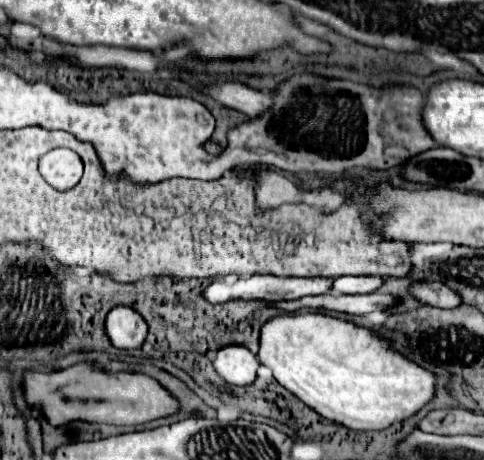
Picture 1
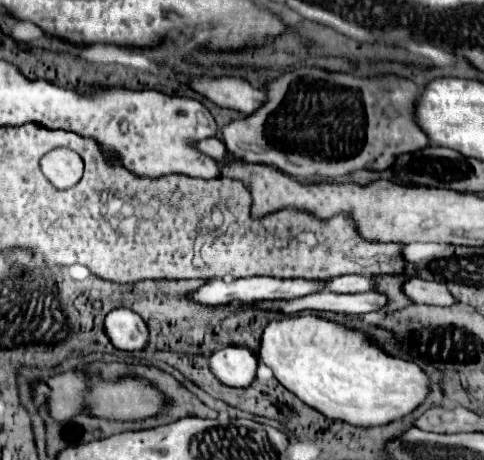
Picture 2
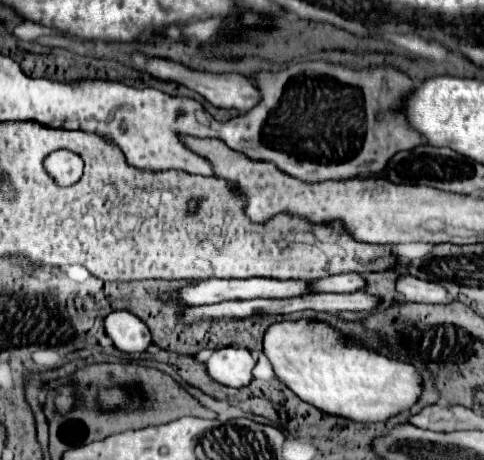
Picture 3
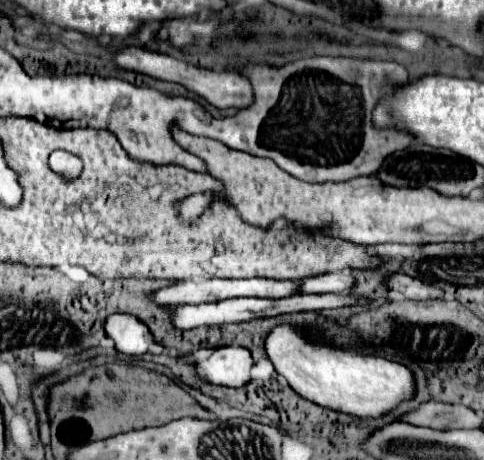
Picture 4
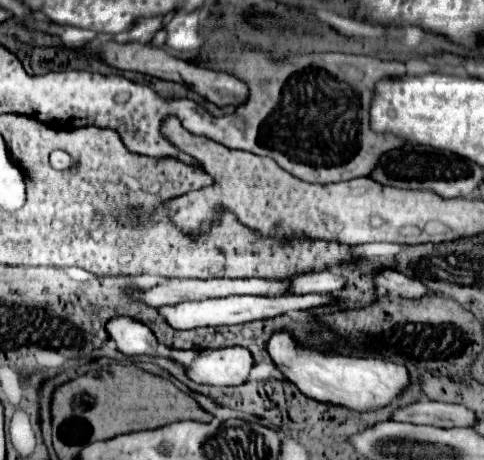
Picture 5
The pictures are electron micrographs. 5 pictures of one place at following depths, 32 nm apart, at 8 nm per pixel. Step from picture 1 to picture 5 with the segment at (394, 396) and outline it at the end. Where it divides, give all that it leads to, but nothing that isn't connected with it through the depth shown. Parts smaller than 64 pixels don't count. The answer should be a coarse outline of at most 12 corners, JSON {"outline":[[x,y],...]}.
{"outline":[[276,332],[268,352],[300,392],[360,412],[386,406],[404,366],[300,350]]}

